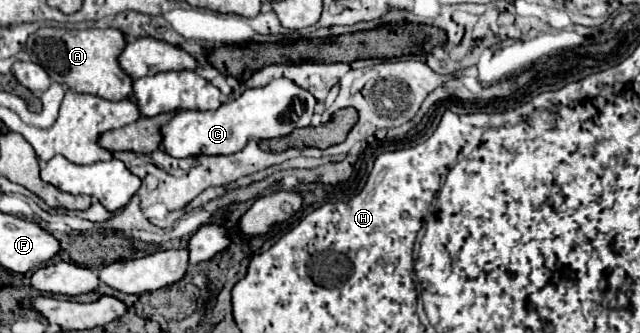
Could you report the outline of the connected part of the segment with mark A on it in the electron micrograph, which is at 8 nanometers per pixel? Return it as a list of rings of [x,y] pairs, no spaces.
[[[43,27],[37,33],[33,33],[27,39],[25,51],[31,55],[31,61],[39,63],[51,77],[51,81],[67,85],[75,93],[93,93],[99,97],[105,97],[107,101],[123,101],[133,93],[133,79],[121,69],[119,65],[119,55],[125,49],[127,41],[121,37],[119,29],[59,29],[59,27]]]

